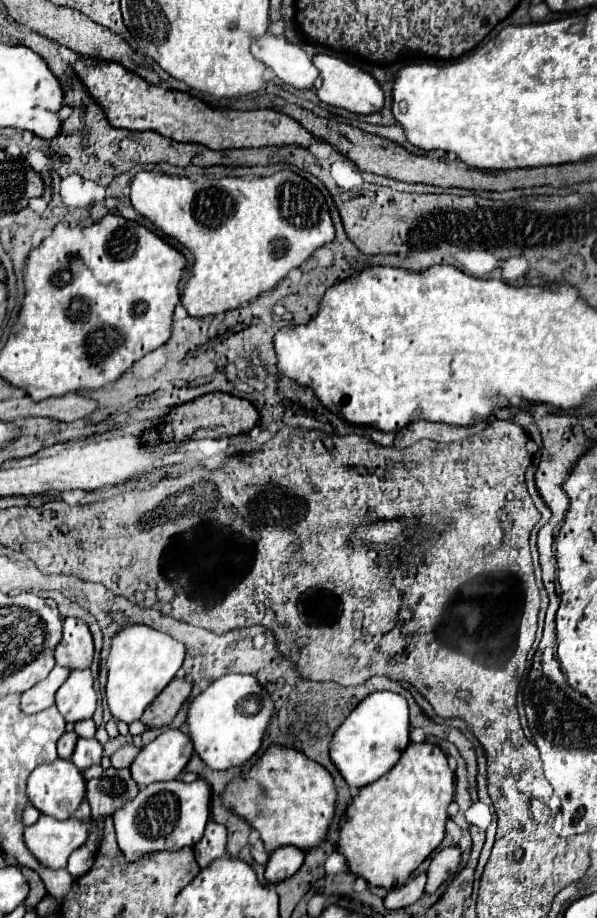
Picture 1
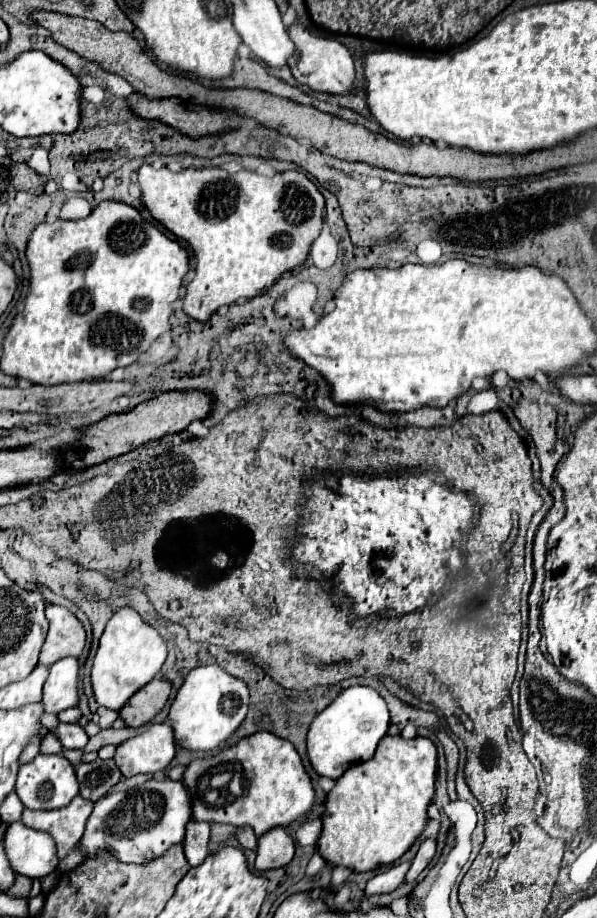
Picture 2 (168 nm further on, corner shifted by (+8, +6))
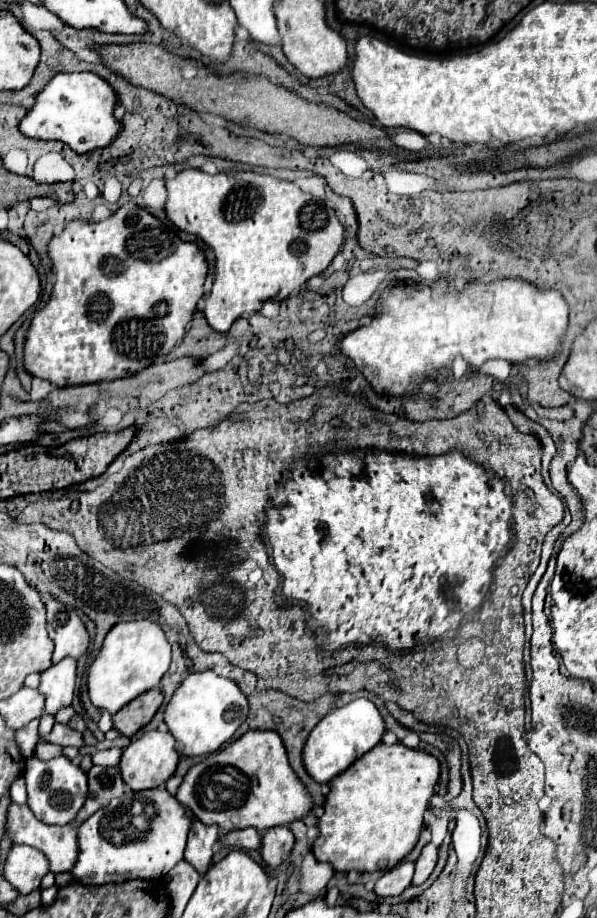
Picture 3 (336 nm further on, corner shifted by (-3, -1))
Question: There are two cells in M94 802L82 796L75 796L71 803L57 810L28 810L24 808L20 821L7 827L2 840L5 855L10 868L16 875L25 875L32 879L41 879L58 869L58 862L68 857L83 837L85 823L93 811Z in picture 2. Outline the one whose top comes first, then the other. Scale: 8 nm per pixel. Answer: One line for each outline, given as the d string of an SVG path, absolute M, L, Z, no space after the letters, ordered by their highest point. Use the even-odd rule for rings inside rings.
M75 796L71 803L57 810L28 810L24 808L20 821L24 826L47 832L55 841L58 860L68 857L83 837L85 823L93 811L94 802Z
M15 821L8 825L2 844L16 875L41 879L58 869L55 841L47 832L33 830L21 821Z

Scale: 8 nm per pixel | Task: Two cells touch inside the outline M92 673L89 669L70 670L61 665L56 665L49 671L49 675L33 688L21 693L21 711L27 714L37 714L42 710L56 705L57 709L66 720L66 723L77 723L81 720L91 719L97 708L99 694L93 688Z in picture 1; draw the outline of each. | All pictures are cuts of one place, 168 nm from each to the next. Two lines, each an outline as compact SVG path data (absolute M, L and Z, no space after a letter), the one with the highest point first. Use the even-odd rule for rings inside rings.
M61 665L53 667L45 679L21 693L21 711L27 714L37 714L56 705L57 690L66 682L71 672L72 670Z
M89 669L72 670L56 694L56 706L66 723L91 719L97 708L99 694L93 688Z

